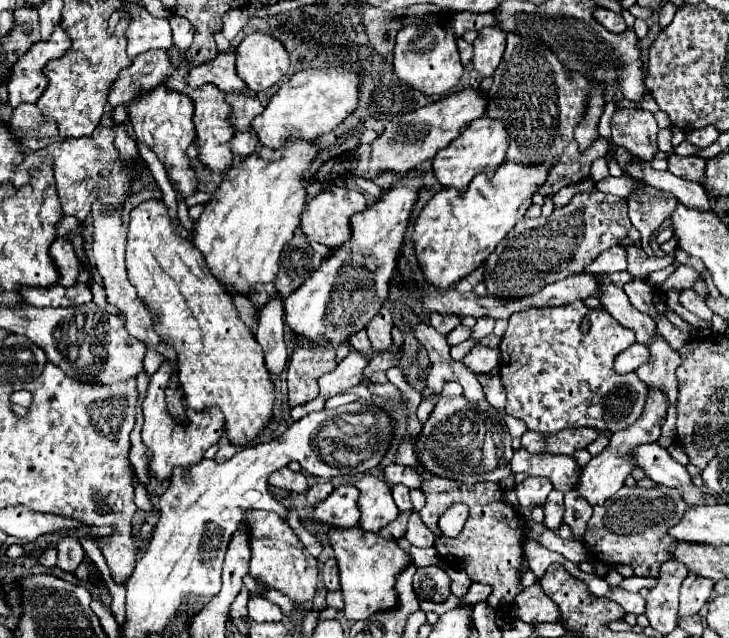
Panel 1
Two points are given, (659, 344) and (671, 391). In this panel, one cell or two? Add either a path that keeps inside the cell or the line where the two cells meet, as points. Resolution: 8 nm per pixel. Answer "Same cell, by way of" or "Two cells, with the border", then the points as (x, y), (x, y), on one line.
Same cell, by way of (665, 380)

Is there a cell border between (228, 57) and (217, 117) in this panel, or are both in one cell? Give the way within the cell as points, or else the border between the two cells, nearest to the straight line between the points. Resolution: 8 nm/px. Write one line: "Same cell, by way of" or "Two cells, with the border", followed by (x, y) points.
Two cells, with the border (191, 67), (191, 70), (188, 74), (188, 82), (193, 87), (201, 86), (202, 84), (212, 83), (215, 84), (225, 95)

